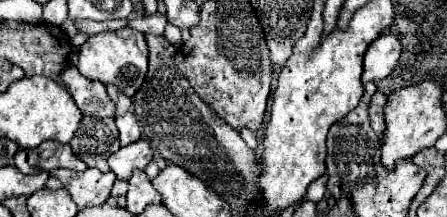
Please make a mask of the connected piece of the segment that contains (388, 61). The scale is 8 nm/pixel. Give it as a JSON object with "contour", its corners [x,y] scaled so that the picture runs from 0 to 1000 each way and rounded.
{"contour":[[[855,152],[814,253],[814,346],[810,373],[837,373],[868,355],[895,272],[895,189],[877,152]]]}

